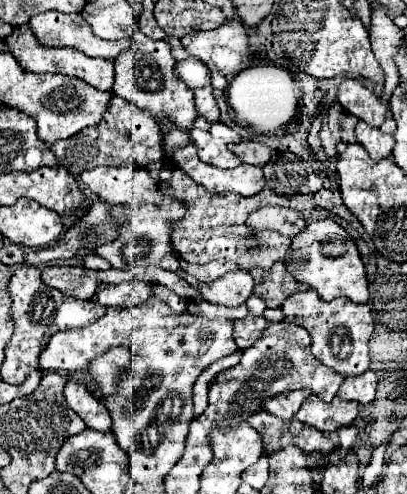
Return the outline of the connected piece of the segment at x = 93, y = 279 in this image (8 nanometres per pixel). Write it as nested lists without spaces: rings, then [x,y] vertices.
[[[47,265],[43,269],[43,281],[63,291],[67,297],[75,299],[91,299],[99,287],[99,283],[123,283],[125,279],[131,279],[129,271],[109,269],[109,271],[91,271],[83,267],[59,267],[59,265]]]

